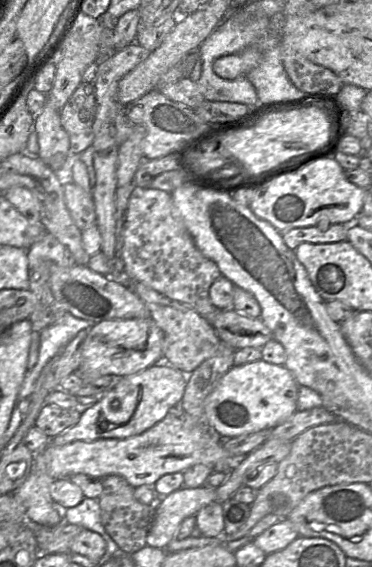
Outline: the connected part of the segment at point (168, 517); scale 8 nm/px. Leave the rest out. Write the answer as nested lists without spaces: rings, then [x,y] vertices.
[[[204,485],[198,488],[186,488],[172,492],[157,502],[156,514],[147,536],[147,545],[165,548],[177,537],[182,521],[196,516],[198,511],[216,501],[216,488]]]

